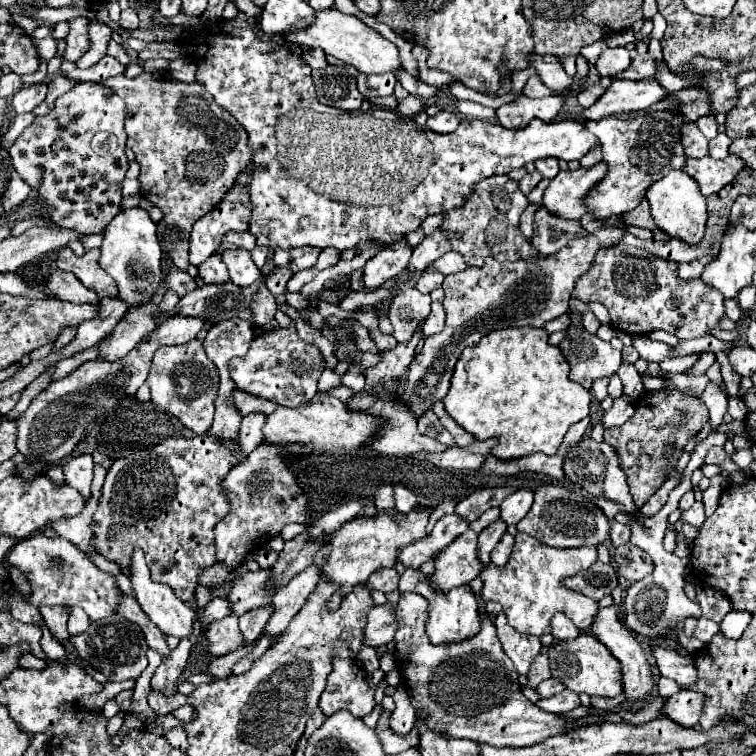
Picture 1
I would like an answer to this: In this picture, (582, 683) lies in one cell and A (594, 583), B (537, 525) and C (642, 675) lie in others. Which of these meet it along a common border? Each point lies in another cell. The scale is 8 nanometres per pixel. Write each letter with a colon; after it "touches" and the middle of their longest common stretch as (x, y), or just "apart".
A: apart
B: apart
C: touches (613, 655)

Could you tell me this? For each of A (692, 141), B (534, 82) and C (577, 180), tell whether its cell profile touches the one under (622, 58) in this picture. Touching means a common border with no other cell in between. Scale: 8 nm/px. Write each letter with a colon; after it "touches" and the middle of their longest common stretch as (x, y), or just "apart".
A: apart
B: apart
C: apart

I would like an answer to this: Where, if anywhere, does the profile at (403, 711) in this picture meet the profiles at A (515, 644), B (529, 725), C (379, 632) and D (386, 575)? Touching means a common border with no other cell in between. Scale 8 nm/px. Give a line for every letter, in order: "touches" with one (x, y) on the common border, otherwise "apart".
A: apart
B: touches (409, 700)
C: apart
D: apart

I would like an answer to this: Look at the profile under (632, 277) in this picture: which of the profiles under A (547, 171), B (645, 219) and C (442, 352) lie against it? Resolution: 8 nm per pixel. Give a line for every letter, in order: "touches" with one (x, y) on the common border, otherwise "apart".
A: apart
B: apart
C: touches (582, 273)

